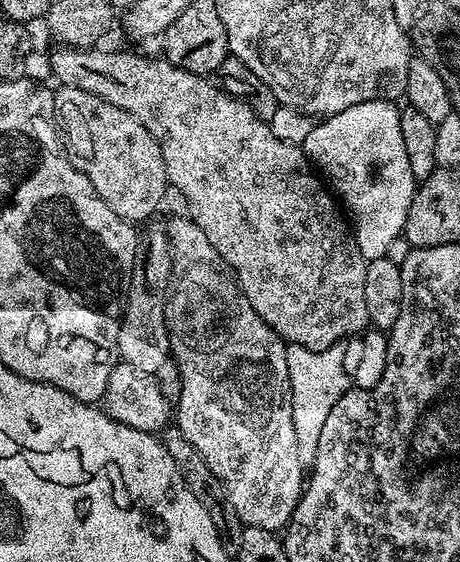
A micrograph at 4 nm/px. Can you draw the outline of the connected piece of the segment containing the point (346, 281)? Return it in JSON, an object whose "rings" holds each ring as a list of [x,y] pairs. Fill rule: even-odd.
{"rings":[[[58,46],[53,50],[55,52],[50,52],[48,56],[50,75],[55,81],[59,80],[57,82],[59,85],[88,90],[88,94],[96,94],[96,98],[104,98],[104,102],[112,102],[112,106],[120,106],[120,110],[132,114],[132,118],[139,120],[144,130],[148,130],[148,134],[152,134],[152,138],[158,140],[166,167],[167,181],[172,186],[176,186],[187,198],[190,207],[189,219],[193,220],[196,226],[200,226],[200,230],[204,230],[204,238],[212,242],[216,254],[220,254],[220,258],[224,258],[226,265],[233,270],[243,294],[248,298],[248,302],[252,302],[252,310],[256,310],[256,314],[260,314],[260,318],[268,322],[268,326],[275,334],[282,337],[287,344],[299,344],[313,352],[323,352],[334,344],[342,344],[358,332],[366,331],[370,324],[368,302],[364,302],[364,274],[368,262],[360,254],[360,246],[356,246],[353,235],[348,231],[347,217],[340,211],[335,197],[324,187],[319,173],[312,167],[305,151],[299,145],[280,142],[280,138],[272,134],[269,123],[260,119],[246,101],[231,96],[229,92],[223,92],[213,79],[197,76],[194,72],[171,64],[165,58],[149,60],[148,57],[137,56],[134,52],[98,52],[102,50],[94,48]]]}

